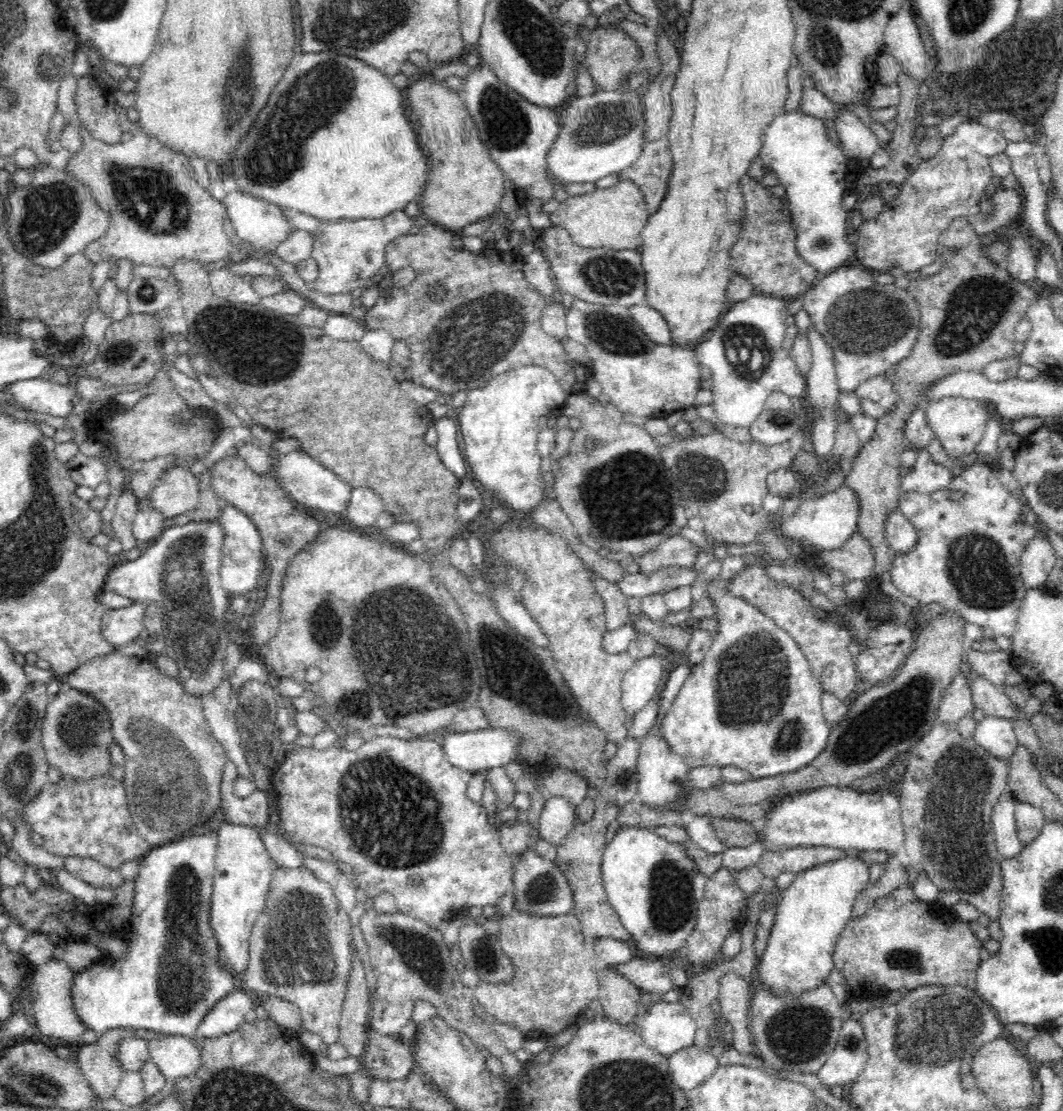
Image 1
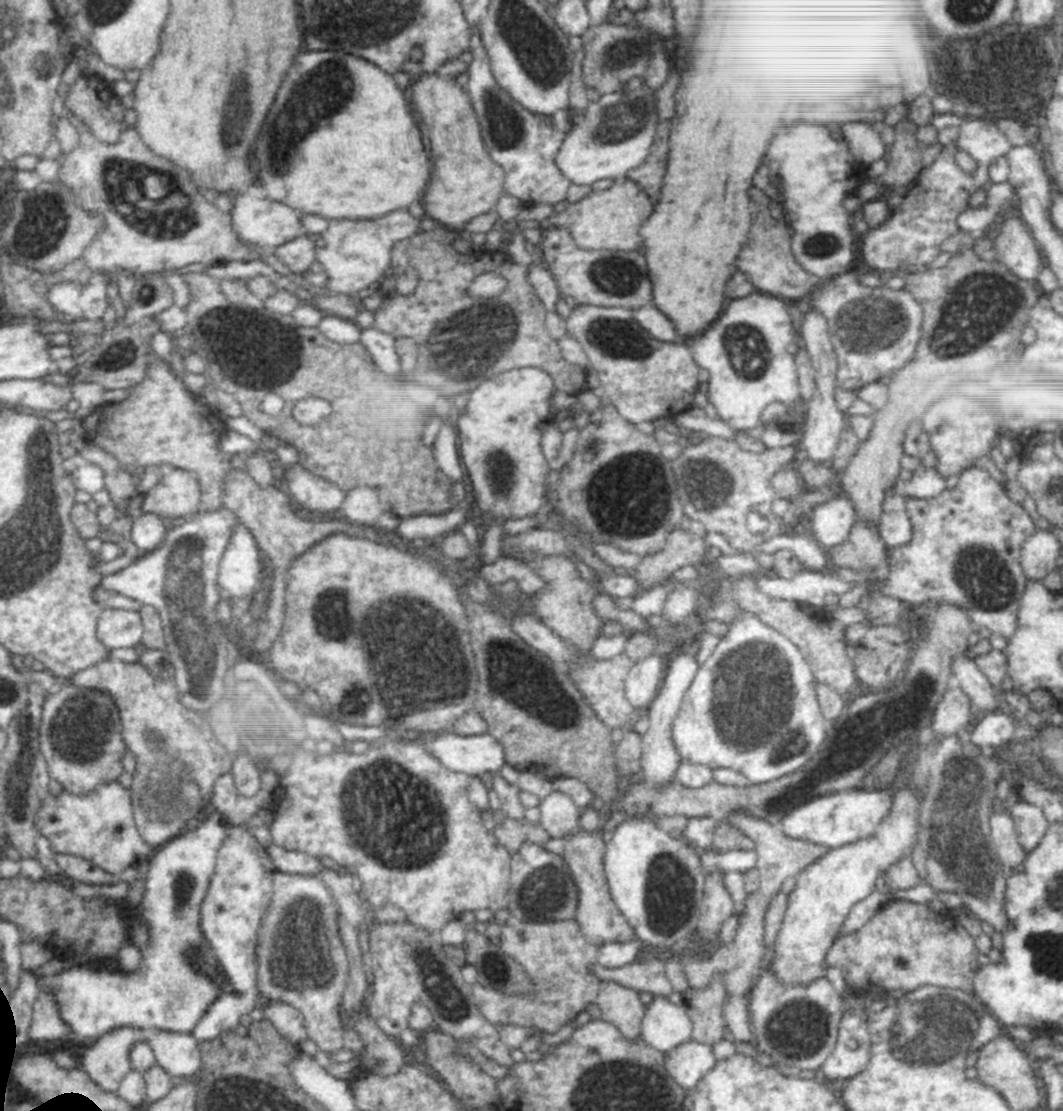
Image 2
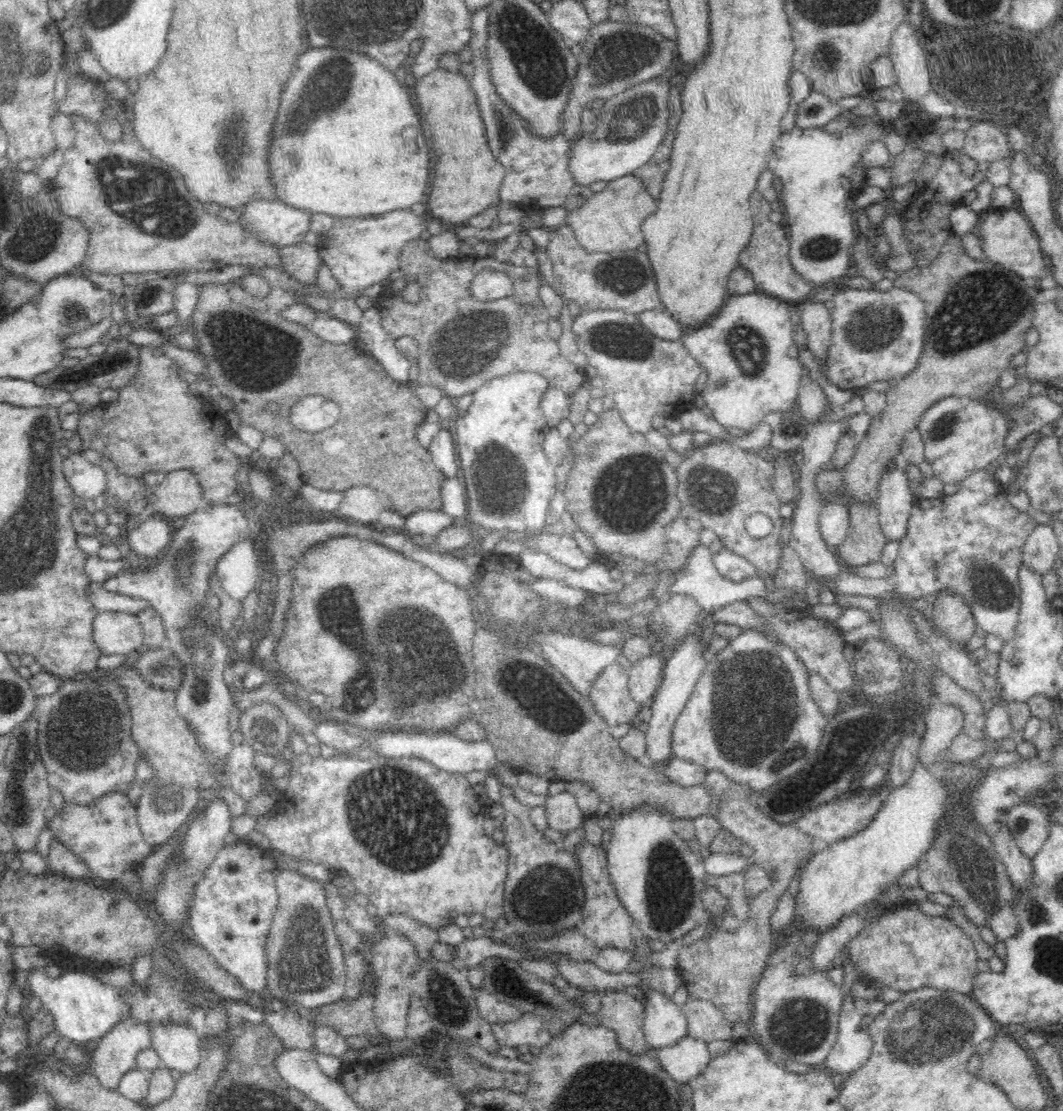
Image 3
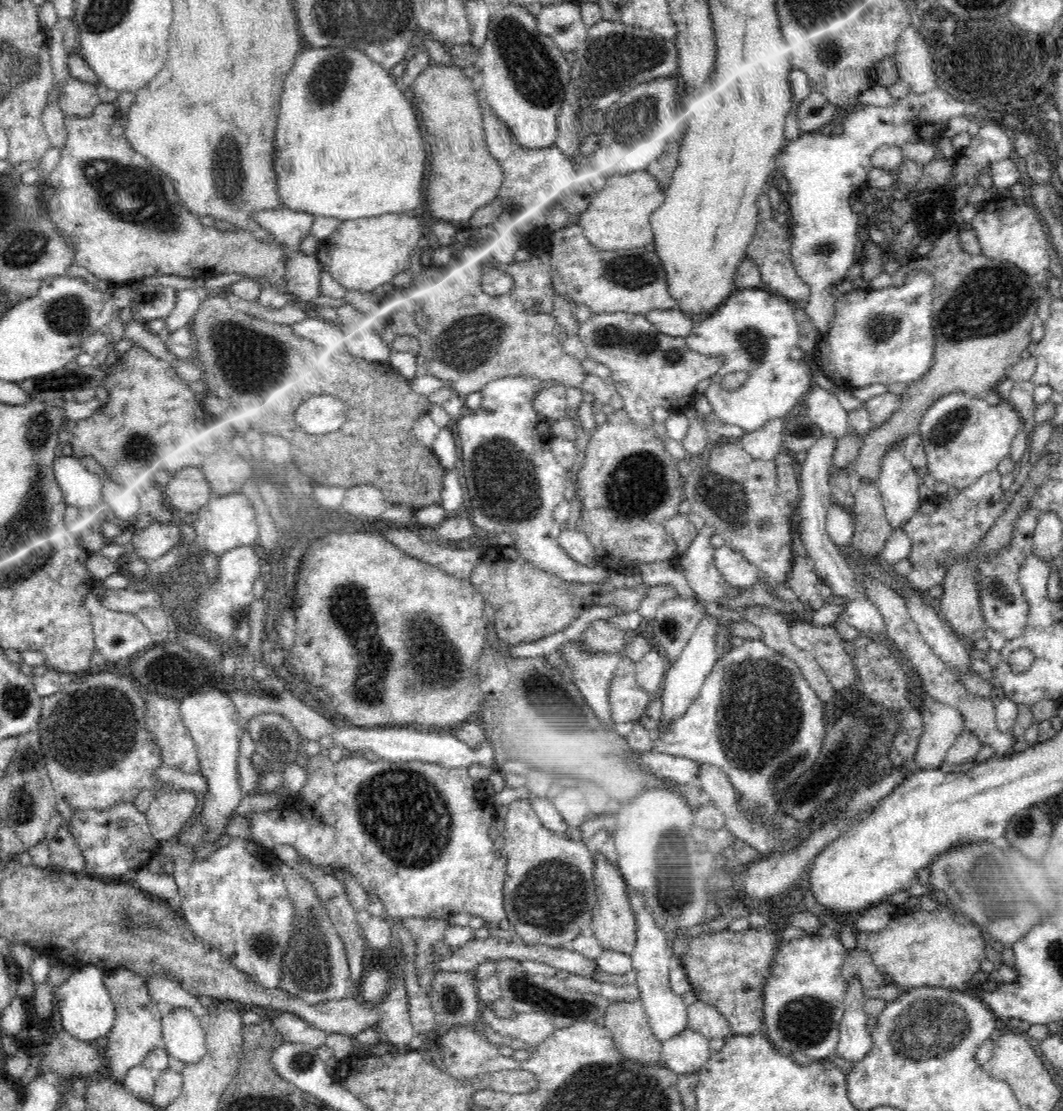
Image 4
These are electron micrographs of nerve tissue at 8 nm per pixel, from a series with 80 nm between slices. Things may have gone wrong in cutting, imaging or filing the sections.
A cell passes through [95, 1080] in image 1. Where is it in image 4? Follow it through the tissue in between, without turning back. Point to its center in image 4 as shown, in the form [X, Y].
[139, 1031]

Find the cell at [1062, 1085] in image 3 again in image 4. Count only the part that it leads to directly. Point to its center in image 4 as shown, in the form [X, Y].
[1059, 1049]

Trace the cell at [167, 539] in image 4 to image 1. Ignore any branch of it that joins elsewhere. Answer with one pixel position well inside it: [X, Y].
[149, 523]

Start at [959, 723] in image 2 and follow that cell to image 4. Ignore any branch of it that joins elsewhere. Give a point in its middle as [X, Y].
[942, 724]

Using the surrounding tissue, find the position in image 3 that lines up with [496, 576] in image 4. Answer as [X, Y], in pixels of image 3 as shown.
[491, 579]

